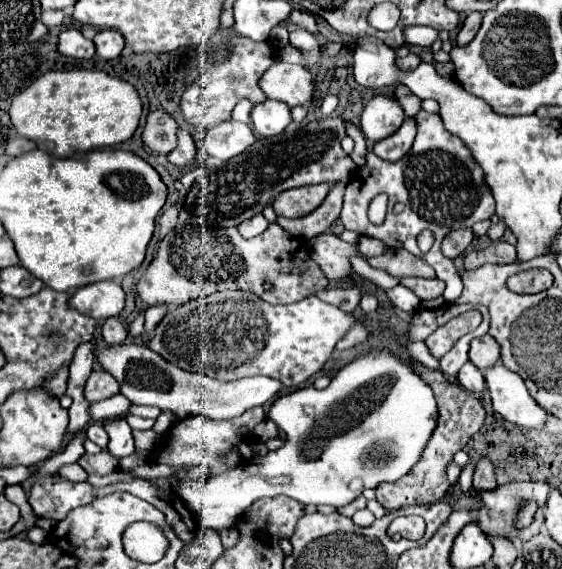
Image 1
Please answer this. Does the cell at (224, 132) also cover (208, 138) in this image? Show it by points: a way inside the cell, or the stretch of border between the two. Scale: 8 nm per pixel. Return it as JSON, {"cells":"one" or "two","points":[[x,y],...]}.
{"cells":"one","points":[[215,132]]}

